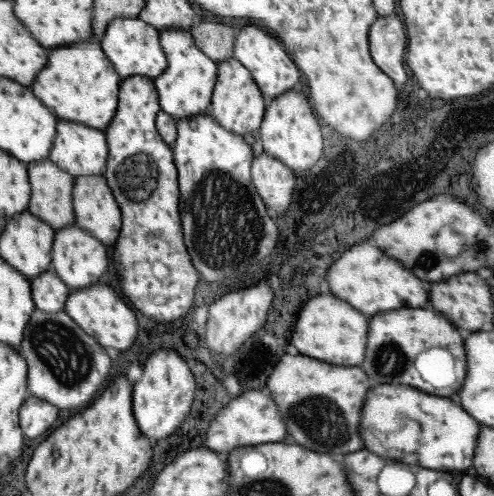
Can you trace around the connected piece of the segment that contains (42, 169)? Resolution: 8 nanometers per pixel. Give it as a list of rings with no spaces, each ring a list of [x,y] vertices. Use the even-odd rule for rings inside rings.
[[[48,158],[26,165],[30,186],[26,208],[54,231],[74,224],[72,184],[74,177],[54,165]]]

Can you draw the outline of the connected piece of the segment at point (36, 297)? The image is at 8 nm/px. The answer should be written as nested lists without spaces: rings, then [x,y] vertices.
[[[51,268],[29,281],[35,309],[46,313],[63,311],[69,288]]]

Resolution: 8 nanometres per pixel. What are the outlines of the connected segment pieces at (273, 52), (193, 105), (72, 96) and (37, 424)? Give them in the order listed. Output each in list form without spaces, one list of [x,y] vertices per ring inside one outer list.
[[[244,24],[235,34],[232,51],[232,57],[249,70],[254,83],[266,101],[293,89],[293,86],[299,82],[297,68],[285,56],[281,44],[269,36],[269,30],[263,30],[253,24]]]
[[[163,29],[158,35],[161,50],[167,61],[164,72],[152,79],[158,94],[160,111],[175,120],[209,113],[210,96],[216,79],[216,63],[195,46],[189,31]]]
[[[89,39],[73,46],[49,50],[45,66],[37,72],[31,84],[32,93],[63,122],[79,122],[88,128],[105,130],[117,106],[117,93],[122,78],[99,48],[97,41]]]
[[[29,394],[18,410],[18,425],[24,438],[37,438],[49,430],[57,418],[57,410],[56,406]]]

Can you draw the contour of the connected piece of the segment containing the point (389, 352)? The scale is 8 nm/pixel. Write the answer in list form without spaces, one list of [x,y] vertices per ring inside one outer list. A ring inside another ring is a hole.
[[[393,310],[385,314],[375,314],[369,318],[369,330],[367,330],[367,344],[365,344],[365,358],[361,362],[361,370],[365,370],[368,380],[375,380],[379,384],[405,384],[411,388],[435,394],[435,396],[451,396],[461,388],[466,369],[465,352],[463,342],[457,333],[457,328],[449,324],[441,314],[427,312],[427,310]],[[427,348],[447,348],[454,360],[455,383],[448,387],[438,389],[425,384],[421,377],[417,376],[413,366],[413,360],[419,352]]]

